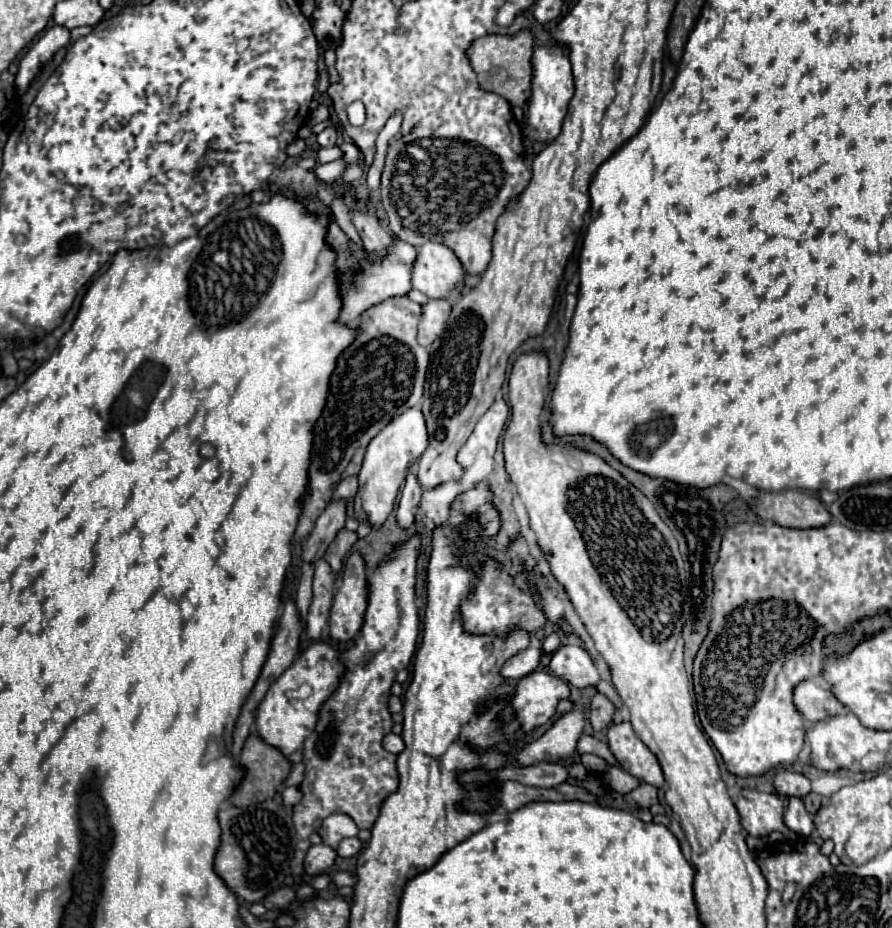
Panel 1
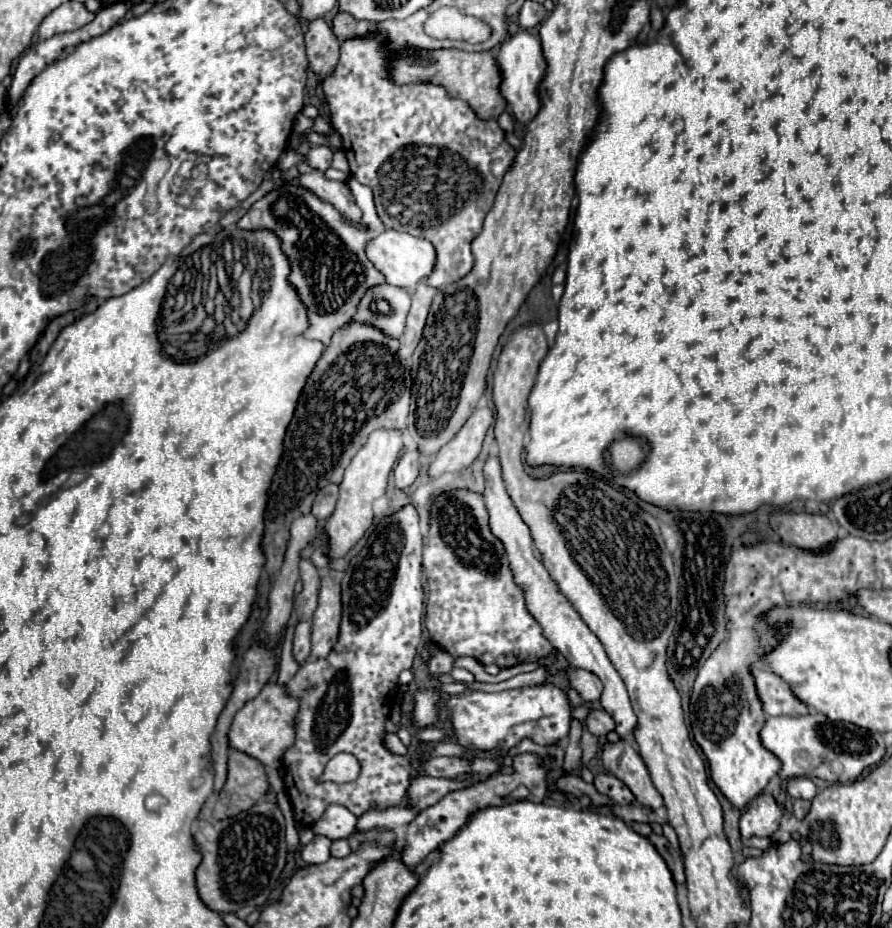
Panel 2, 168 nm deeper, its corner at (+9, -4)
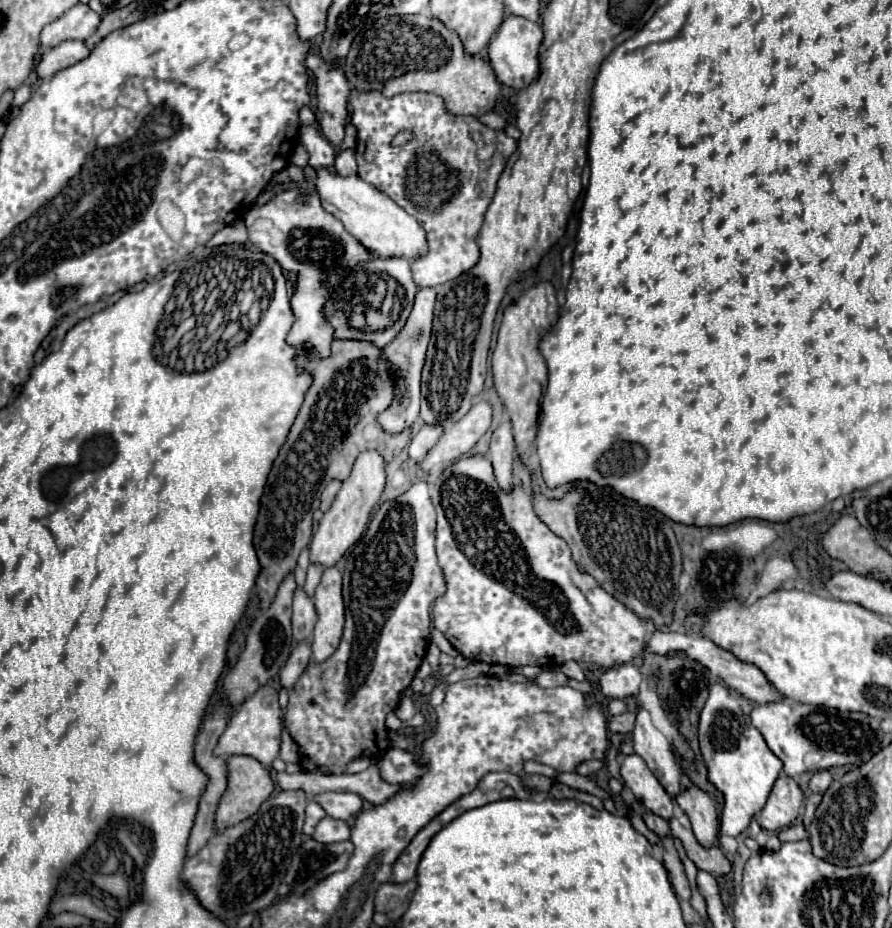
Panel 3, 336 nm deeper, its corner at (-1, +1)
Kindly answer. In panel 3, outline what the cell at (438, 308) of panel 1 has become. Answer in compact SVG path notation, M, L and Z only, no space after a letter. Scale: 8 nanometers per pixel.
M433 287L419 289L419 291L417 291L417 297L415 297L413 311L411 311L411 317L409 317L405 329L395 337L393 343L389 343L389 345L383 349L385 357L389 359L389 363L391 363L393 369L399 373L399 383L401 383L401 387L397 389L397 397L395 397L391 409L387 409L387 413L383 413L383 417L381 417L381 425L383 425L387 431L401 431L403 427L413 425L413 421L419 417L421 373L423 369L423 359L426 357L426 351L431 339L435 303L436 293Z

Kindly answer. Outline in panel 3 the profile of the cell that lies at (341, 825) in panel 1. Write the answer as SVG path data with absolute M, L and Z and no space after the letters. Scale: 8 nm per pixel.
M321 793L321 795L315 795L313 799L325 809L329 817L341 819L341 821L349 821L363 807L363 799L355 793Z

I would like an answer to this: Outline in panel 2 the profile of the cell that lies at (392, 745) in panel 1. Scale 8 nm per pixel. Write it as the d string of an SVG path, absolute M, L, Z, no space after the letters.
M389 732L389 734L385 736L385 746L387 746L387 750L393 752L393 754L399 754L399 756L405 756L405 754L407 754L407 748L401 744L401 740L399 740L399 736L397 736L395 732Z

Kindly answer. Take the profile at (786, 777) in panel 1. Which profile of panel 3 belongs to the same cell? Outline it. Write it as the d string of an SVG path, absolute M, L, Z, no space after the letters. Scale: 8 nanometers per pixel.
M817 771L817 773L813 773L813 777L809 779L809 789L815 791L815 793L825 793L825 791L829 789L831 781L833 781L833 777L831 777L829 771Z

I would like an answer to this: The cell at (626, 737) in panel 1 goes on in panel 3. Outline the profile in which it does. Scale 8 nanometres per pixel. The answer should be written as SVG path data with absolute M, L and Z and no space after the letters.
M637 753L625 755L625 759L621 763L621 777L623 777L625 785L633 791L633 795L651 813L655 813L663 819L673 817L675 803L673 803L671 795L663 789L659 779L653 775L653 771L647 767L643 757L639 757Z

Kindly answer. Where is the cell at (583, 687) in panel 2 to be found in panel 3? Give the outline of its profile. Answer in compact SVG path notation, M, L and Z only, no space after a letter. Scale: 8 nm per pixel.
M623 663L603 671L597 687L601 695L607 699L625 699L625 697L637 695L639 683L641 683L639 669L631 663Z

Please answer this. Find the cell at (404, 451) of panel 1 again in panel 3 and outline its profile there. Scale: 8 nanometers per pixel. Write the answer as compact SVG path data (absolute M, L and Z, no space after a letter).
M363 451L357 457L355 467L353 467L351 475L343 481L343 487L337 493L331 509L319 521L319 527L317 527L311 547L309 547L311 561L321 563L323 567L331 567L347 553L349 547L353 547L361 539L361 535L365 533L365 529L371 521L373 511L379 505L381 493L385 489L385 477L387 477L385 467L387 467L387 463L379 451Z

